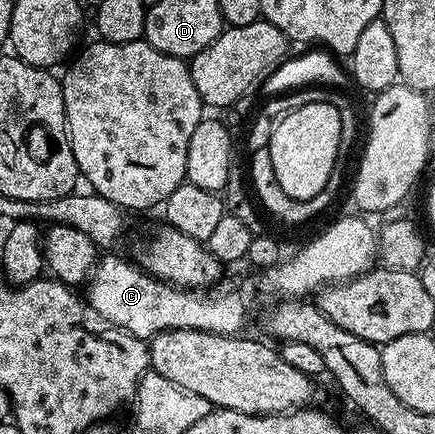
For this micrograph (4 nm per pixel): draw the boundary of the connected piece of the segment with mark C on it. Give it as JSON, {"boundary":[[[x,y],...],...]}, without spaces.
{"boundary":[[[103,255],[94,269],[88,287],[84,292],[85,299],[90,301],[92,310],[108,322],[126,328],[128,334],[149,342],[156,334],[168,330],[200,330],[201,332],[215,332],[218,336],[232,336],[243,331],[246,319],[254,308],[254,288],[250,284],[233,284],[229,278],[213,285],[209,290],[195,290],[192,288],[178,288],[174,284],[166,284],[155,276],[149,276],[138,267],[137,263],[125,260],[122,256]]]}

